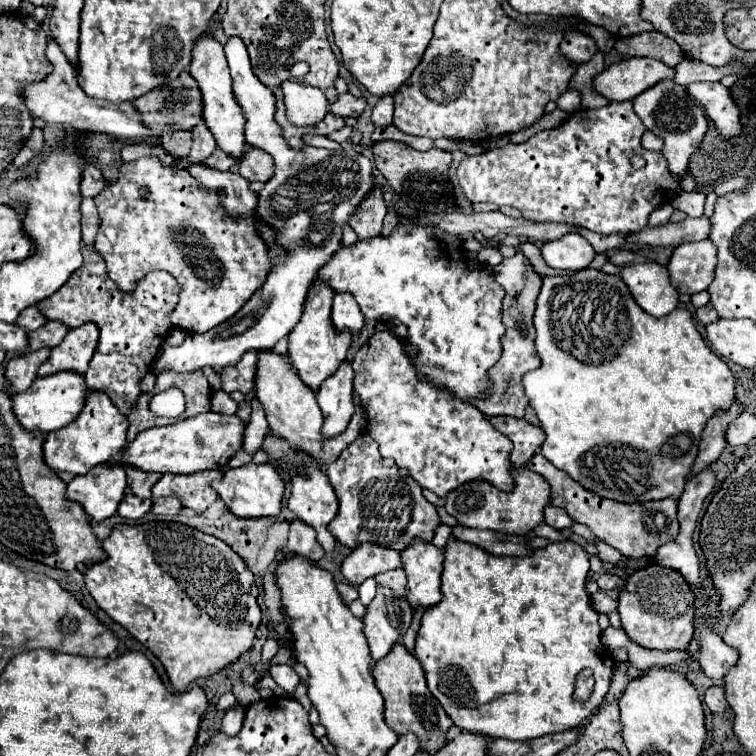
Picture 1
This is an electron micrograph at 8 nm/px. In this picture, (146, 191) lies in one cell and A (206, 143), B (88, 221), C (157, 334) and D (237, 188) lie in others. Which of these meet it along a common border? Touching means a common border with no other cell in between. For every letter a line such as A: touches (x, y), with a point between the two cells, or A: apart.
A: touches (177, 168)
B: touches (99, 221)
C: touches (175, 283)
D: touches (219, 197)

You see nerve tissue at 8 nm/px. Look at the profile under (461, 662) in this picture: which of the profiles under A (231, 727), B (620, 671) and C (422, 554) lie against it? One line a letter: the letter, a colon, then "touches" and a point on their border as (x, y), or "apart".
A: apart
B: touches (610, 680)
C: touches (441, 583)

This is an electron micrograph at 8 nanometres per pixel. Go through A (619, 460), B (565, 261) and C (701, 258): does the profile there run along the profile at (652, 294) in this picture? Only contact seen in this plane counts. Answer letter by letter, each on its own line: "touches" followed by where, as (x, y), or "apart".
A: touches (638, 304)
B: apart
C: touches (670, 281)

